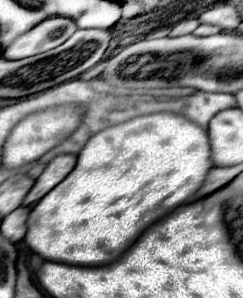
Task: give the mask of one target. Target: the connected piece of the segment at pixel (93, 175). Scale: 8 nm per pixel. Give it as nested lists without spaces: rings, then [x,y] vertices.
[[[161,112],[109,126],[89,138],[85,148],[79,152],[79,160],[71,176],[67,176],[63,184],[57,184],[51,194],[43,196],[43,200],[33,206],[27,220],[29,230],[25,244],[51,262],[75,266],[111,264],[141,236],[147,226],[169,214],[173,208],[185,204],[201,188],[211,166],[213,162],[207,132],[181,114]]]

